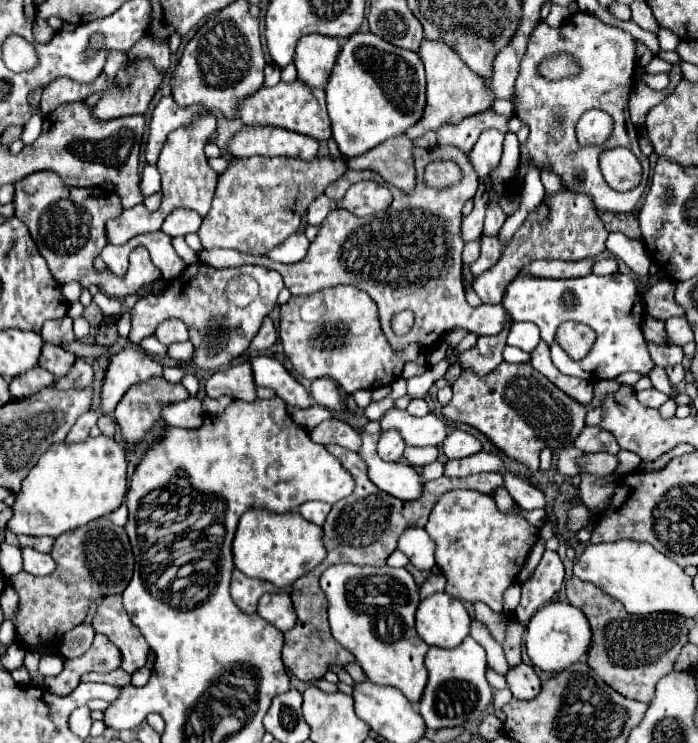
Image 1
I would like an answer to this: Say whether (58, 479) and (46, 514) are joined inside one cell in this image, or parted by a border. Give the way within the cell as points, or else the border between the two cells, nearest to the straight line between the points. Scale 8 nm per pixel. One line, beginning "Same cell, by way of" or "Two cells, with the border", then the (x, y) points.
Same cell, by way of (56, 502)

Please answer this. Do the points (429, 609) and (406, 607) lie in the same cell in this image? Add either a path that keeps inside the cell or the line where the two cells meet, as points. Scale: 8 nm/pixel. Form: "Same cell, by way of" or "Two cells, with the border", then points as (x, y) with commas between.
Two cells, with the border (421, 599), (417, 614), (415, 615), (415, 625), (418, 634), (429, 647)

